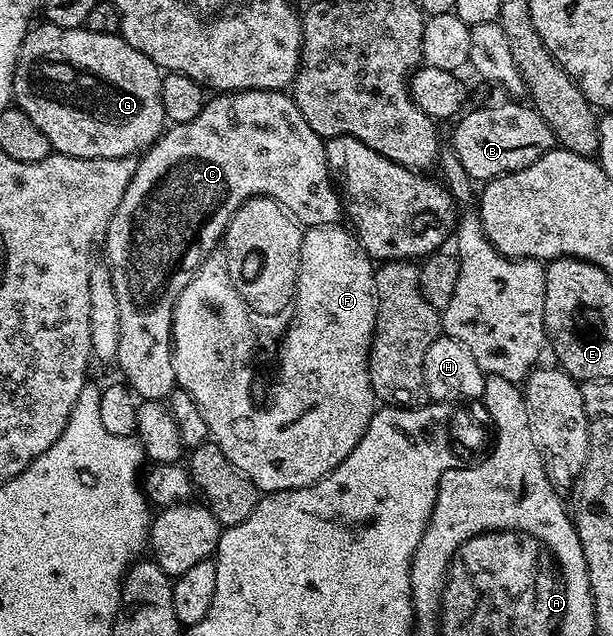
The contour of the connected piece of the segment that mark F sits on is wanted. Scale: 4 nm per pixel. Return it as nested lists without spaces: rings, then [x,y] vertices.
[[[328,224],[322,228],[305,228],[302,238],[301,253],[298,260],[296,292],[292,301],[293,321],[288,325],[291,334],[283,334],[283,339],[288,344],[303,344],[303,354],[315,352],[313,368],[317,374],[313,374],[313,386],[325,386],[317,388],[313,392],[313,402],[317,408],[313,408],[307,418],[301,418],[301,424],[295,424],[287,432],[275,434],[275,442],[283,442],[291,438],[293,444],[275,444],[267,442],[267,438],[261,438],[259,442],[251,442],[249,438],[243,438],[241,432],[227,432],[227,424],[223,420],[223,412],[219,410],[217,402],[217,384],[219,376],[215,376],[221,354],[237,354],[235,346],[243,342],[254,341],[255,324],[249,321],[250,309],[246,301],[242,299],[238,285],[233,285],[234,273],[231,271],[229,257],[224,251],[212,252],[199,266],[199,270],[187,282],[185,289],[177,295],[177,301],[173,303],[173,365],[175,366],[175,378],[177,387],[187,390],[191,398],[199,406],[199,414],[203,414],[203,422],[207,422],[212,443],[227,454],[227,458],[244,474],[251,483],[262,493],[286,492],[292,488],[306,488],[308,484],[314,484],[316,480],[322,480],[363,438],[367,426],[371,422],[375,411],[375,397],[371,378],[369,377],[369,351],[373,345],[373,331],[375,330],[375,318],[377,317],[377,299],[373,293],[374,261],[363,250],[361,241],[348,227],[341,228],[337,224]]]

